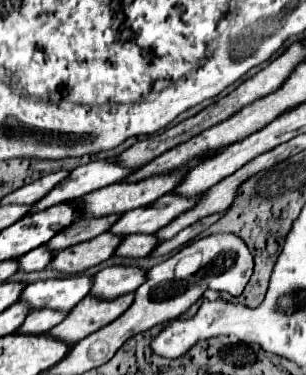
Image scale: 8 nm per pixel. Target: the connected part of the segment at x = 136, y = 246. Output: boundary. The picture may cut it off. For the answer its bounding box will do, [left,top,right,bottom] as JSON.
[115,234,159,258]

